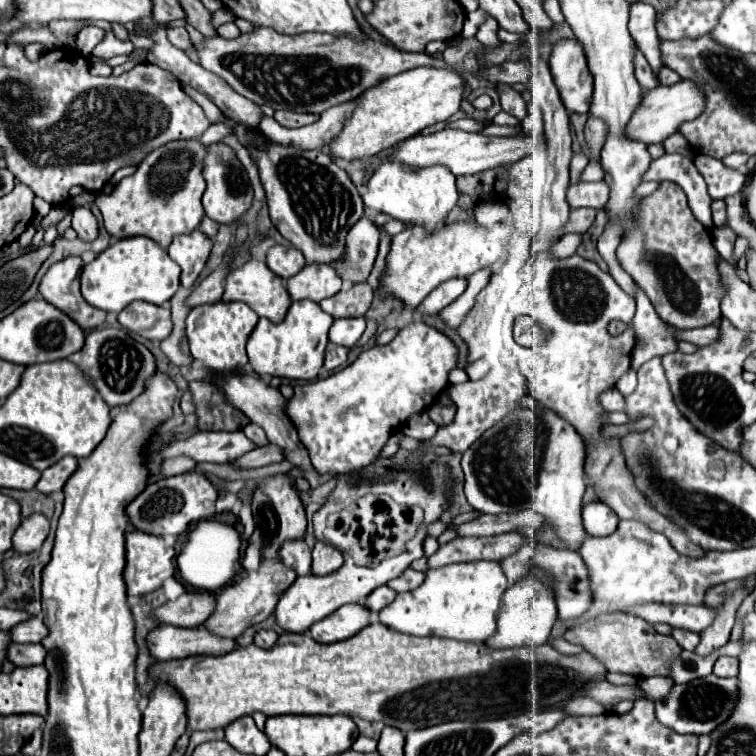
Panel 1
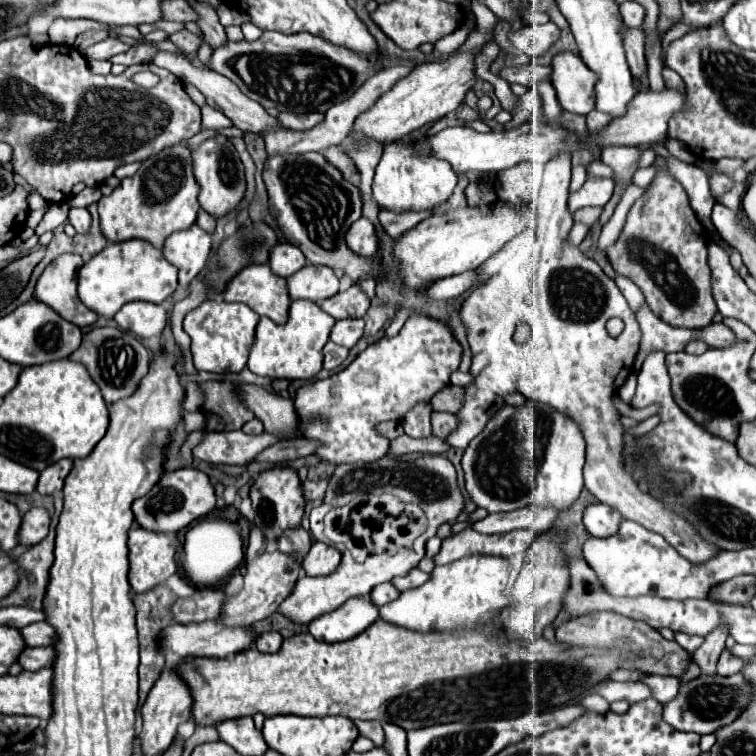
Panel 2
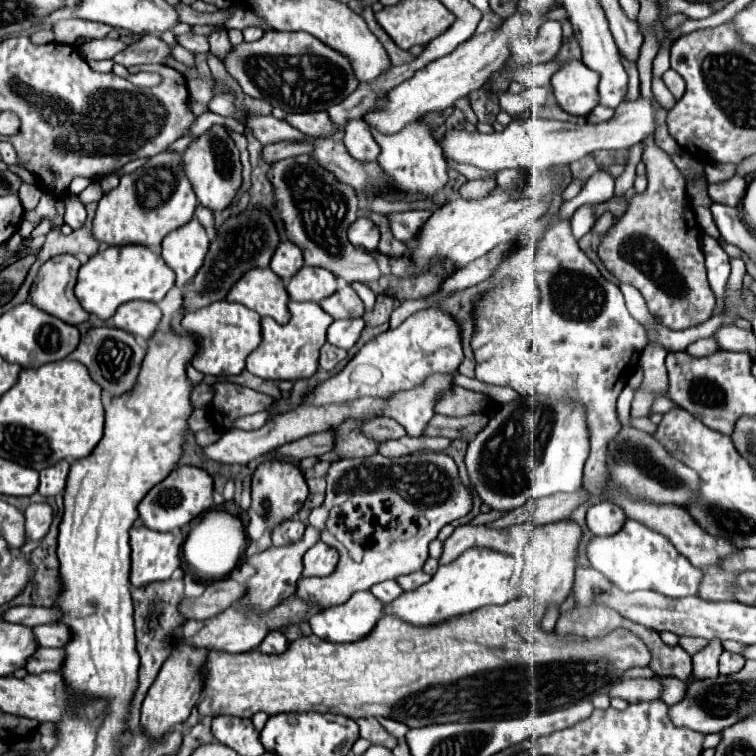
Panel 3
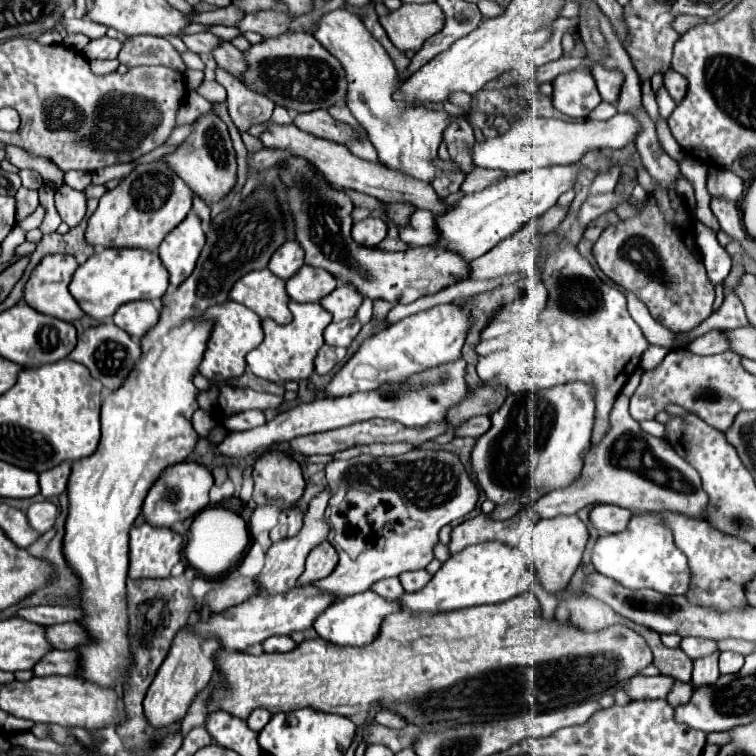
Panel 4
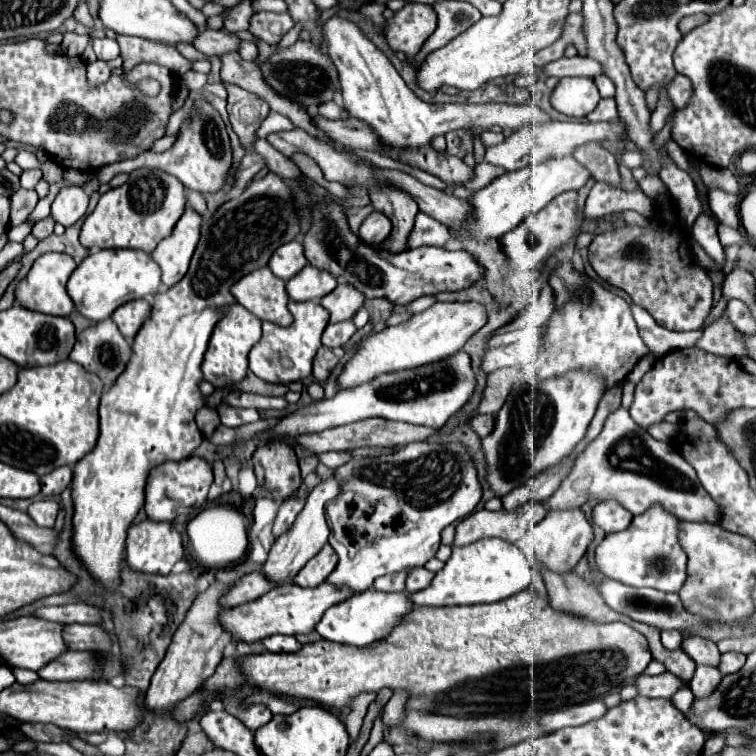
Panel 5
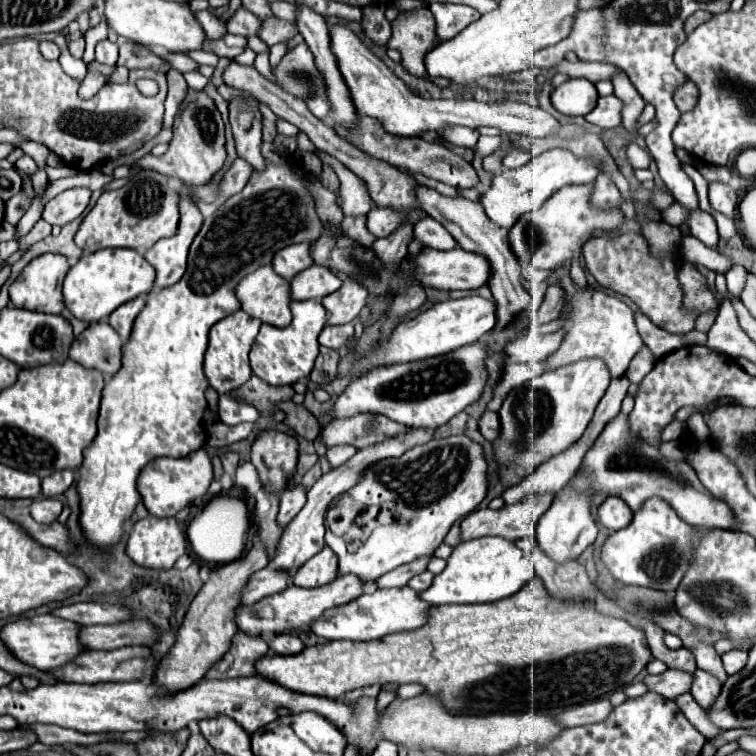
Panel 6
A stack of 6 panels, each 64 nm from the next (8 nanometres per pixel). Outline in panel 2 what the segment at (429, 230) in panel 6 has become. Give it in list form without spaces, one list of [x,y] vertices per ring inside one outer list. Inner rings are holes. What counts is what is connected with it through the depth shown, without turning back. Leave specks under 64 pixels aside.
[[[380,212],[378,214],[378,220],[380,224],[384,226],[384,230],[388,232],[390,238],[396,238],[400,234],[404,234],[408,228],[414,228],[420,220],[424,220],[426,216],[430,216],[428,212],[420,212],[420,214],[414,214],[414,212],[408,212],[408,214],[394,214],[394,212]]]

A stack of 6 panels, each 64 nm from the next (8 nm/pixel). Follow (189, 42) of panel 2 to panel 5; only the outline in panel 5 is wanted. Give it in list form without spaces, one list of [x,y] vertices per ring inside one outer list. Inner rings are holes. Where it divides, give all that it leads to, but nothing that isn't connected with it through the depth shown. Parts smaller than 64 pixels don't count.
[[[206,30],[206,32],[200,32],[196,36],[196,42],[192,42],[192,46],[196,50],[200,50],[202,54],[206,54],[206,56],[212,56],[212,54],[220,56],[224,52],[238,50],[238,42],[240,42],[238,38],[228,36],[220,30]]]

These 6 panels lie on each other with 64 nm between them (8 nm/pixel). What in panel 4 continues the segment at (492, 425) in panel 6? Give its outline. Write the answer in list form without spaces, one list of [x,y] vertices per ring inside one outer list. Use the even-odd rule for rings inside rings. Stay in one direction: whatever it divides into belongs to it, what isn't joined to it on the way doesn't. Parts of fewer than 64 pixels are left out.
[[[489,415],[474,416],[474,418],[466,420],[464,424],[456,426],[456,428],[454,428],[454,436],[458,436],[458,438],[464,438],[464,436],[478,438],[478,436],[482,436],[488,428],[490,428]]]

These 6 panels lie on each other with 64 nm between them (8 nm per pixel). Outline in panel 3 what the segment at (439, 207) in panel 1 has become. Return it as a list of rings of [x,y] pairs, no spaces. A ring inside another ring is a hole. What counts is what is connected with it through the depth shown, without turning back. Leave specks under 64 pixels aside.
[[[418,120],[416,124],[406,126],[394,136],[372,132],[374,140],[380,144],[382,152],[378,156],[378,166],[384,174],[384,192],[394,194],[398,202],[408,202],[410,196],[422,196],[432,200],[440,190],[444,190],[450,182],[448,162],[442,158],[442,150],[432,138],[432,130]]]

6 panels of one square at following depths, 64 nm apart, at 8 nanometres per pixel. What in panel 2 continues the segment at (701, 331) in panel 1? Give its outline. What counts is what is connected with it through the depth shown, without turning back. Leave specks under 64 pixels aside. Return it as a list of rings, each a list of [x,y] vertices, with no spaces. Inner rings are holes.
[[[712,322],[704,330],[696,332],[696,340],[704,342],[704,344],[708,344],[712,348],[718,348],[718,346],[728,346],[734,340],[734,334],[724,324]]]

